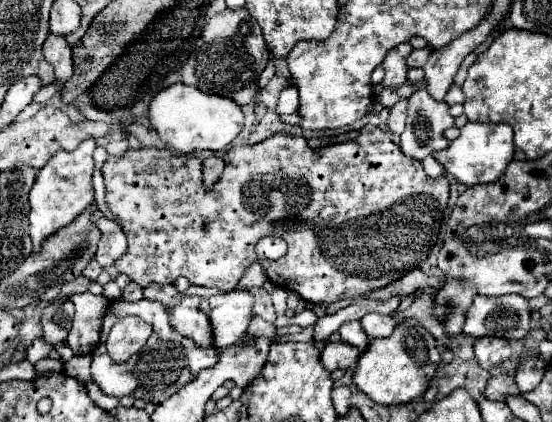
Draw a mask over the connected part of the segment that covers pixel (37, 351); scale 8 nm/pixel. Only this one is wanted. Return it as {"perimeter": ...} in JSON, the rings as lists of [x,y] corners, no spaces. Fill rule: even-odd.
{"perimeter":[[[36,338],[30,346],[28,346],[28,352],[26,352],[26,358],[32,362],[32,364],[36,364],[38,360],[42,360],[42,358],[48,358],[48,354],[54,350],[54,346],[52,344],[46,344],[42,338]]]}

